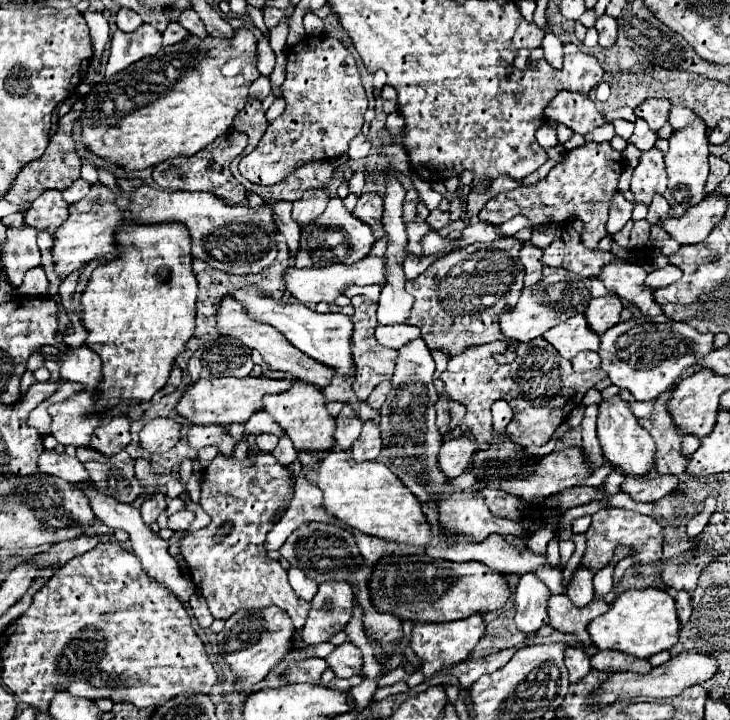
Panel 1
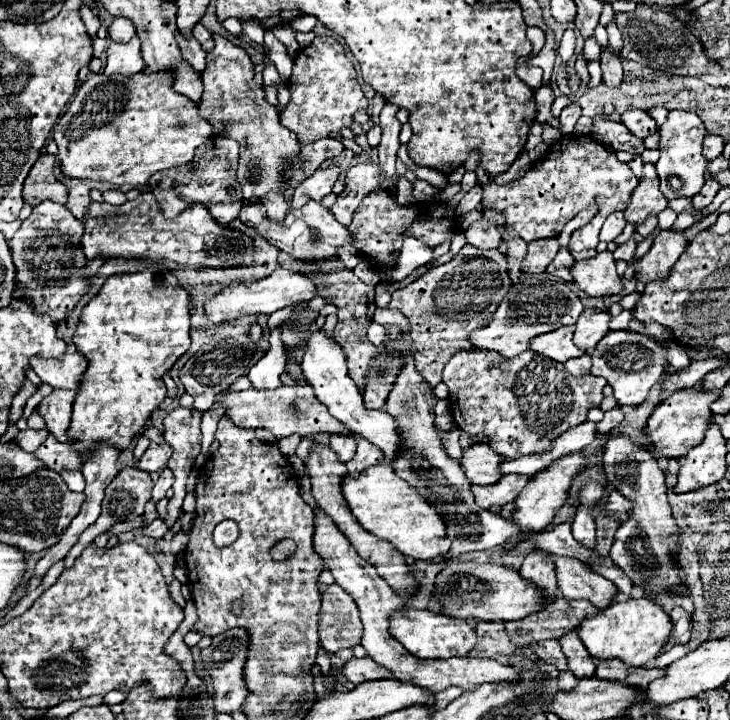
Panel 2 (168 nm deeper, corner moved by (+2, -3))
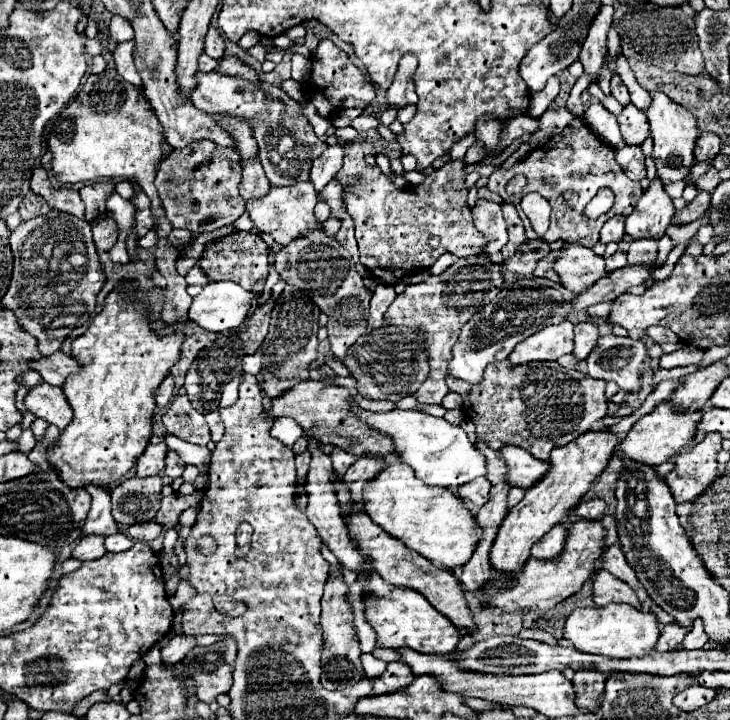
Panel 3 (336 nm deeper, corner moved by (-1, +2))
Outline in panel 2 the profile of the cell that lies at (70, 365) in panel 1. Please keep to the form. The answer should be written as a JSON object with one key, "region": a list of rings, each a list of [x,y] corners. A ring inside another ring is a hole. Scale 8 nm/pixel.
{"region":[[[65,353],[57,359],[33,357],[31,367],[43,383],[55,389],[77,389],[79,379],[85,373],[87,359],[83,359],[81,353]]]}

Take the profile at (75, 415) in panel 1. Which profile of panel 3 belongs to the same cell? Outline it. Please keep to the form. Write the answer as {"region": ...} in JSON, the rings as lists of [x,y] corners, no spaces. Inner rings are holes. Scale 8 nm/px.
{"region":[[[46,382],[34,386],[24,398],[24,406],[34,416],[64,430],[72,422],[72,408],[64,398],[64,390],[58,386],[48,386]]]}

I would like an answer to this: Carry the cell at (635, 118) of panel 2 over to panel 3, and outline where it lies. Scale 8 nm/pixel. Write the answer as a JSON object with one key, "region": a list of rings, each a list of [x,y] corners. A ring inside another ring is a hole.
{"region":[[[634,104],[624,106],[622,114],[618,116],[618,124],[626,144],[642,144],[650,136],[648,118],[644,118],[644,112],[638,110]]]}

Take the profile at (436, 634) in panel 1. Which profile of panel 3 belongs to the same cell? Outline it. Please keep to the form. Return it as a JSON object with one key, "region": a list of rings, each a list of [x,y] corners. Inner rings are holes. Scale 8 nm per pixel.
{"region":[[[376,572],[372,574],[366,590],[372,592],[374,596],[374,598],[364,598],[364,600],[366,600],[366,618],[376,630],[378,646],[382,648],[408,646],[422,654],[452,654],[456,650],[456,644],[462,638],[462,630],[456,628],[432,604],[428,604],[428,600],[422,594],[410,588],[390,586]]]}

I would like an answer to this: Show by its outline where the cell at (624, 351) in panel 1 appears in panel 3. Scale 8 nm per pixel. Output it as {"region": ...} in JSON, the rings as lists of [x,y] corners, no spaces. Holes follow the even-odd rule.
{"region":[[[608,334],[598,340],[596,348],[586,358],[588,374],[616,382],[626,392],[638,392],[642,378],[640,366],[646,358],[646,344],[642,340]]]}

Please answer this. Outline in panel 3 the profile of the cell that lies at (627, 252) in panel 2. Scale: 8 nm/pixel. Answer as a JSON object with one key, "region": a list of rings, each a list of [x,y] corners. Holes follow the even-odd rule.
{"region":[[[618,250],[616,254],[612,254],[608,260],[606,260],[606,270],[610,272],[610,270],[616,270],[616,268],[622,268],[622,266],[626,266],[628,262],[626,262],[626,252],[622,252],[622,250]]]}

